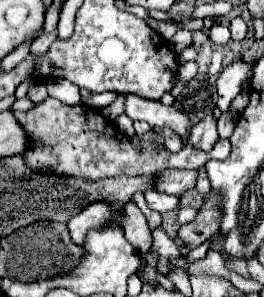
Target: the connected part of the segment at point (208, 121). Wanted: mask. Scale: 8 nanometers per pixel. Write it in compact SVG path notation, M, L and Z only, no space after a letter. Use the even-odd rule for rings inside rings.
M205 116L201 122L197 122L187 138L187 146L199 148L203 152L211 152L211 148L217 142L217 122L213 120L213 116Z

